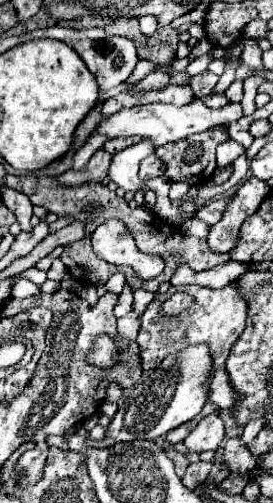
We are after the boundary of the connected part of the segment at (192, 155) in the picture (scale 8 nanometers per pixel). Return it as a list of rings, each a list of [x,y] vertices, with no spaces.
[[[226,127],[210,129],[210,131],[204,131],[198,135],[190,135],[190,139],[182,139],[176,143],[166,143],[164,147],[158,147],[156,155],[166,163],[166,177],[170,181],[192,185],[198,179],[198,175],[202,175],[202,173],[204,173],[204,181],[206,181],[206,173],[208,173],[208,179],[212,177],[216,145],[222,141],[228,141],[228,129]]]

